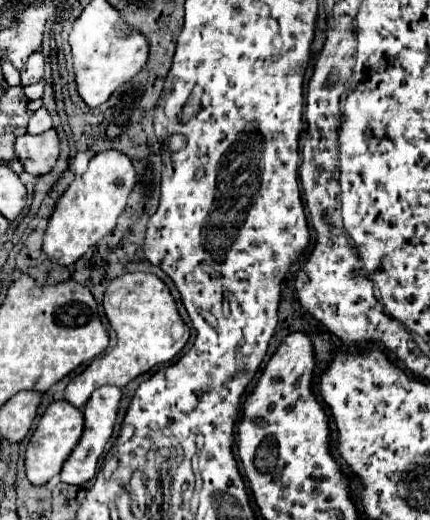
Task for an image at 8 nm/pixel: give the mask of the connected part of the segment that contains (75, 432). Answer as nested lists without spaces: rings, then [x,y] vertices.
[[[64,399],[54,401],[46,409],[46,413],[40,417],[40,423],[38,423],[36,431],[32,433],[30,445],[26,449],[26,477],[32,485],[44,485],[54,475],[60,473],[62,463],[68,459],[70,451],[74,451],[74,447],[78,445],[82,429],[84,429],[84,415],[80,409],[76,409],[68,401],[64,401]]]

